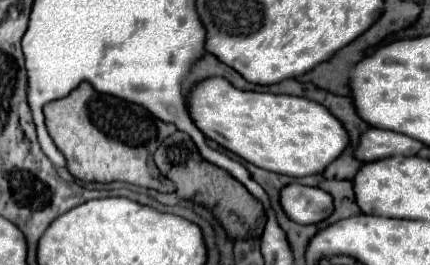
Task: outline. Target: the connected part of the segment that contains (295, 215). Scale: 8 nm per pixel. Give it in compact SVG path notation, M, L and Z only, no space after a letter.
M298 183L280 189L280 205L292 221L304 225L324 221L334 211L332 197L326 191Z

